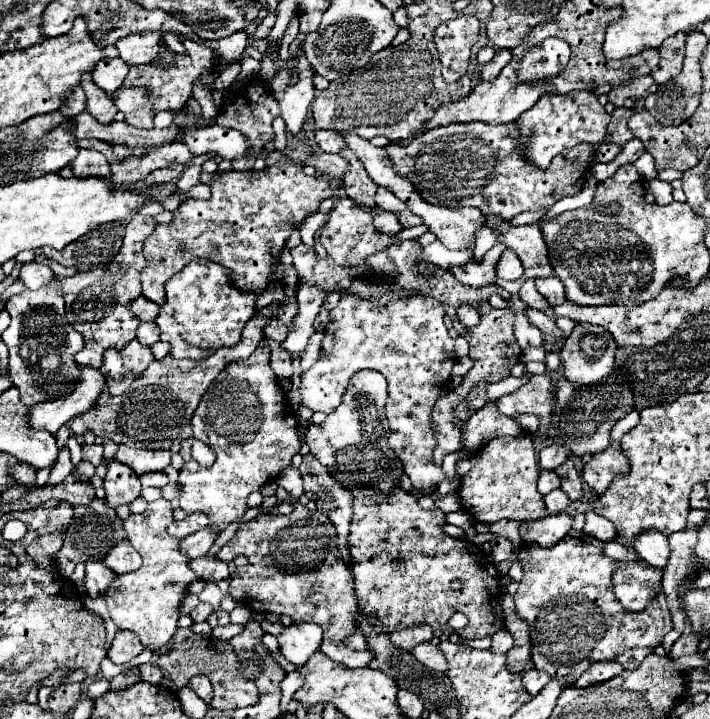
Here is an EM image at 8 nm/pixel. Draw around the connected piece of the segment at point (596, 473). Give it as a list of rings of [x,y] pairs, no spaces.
[[[612,443],[608,449],[604,449],[604,453],[594,455],[582,469],[582,479],[586,481],[586,485],[598,493],[604,495],[606,489],[610,487],[614,475],[626,475],[630,471],[628,459],[622,453],[618,443]]]

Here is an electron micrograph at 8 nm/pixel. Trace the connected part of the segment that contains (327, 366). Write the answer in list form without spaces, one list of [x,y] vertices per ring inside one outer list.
[[[342,295],[340,303],[330,311],[318,363],[300,377],[302,405],[312,411],[332,413],[340,405],[348,381],[356,371],[380,371],[388,381],[388,445],[418,491],[434,489],[446,477],[442,467],[436,467],[432,461],[432,453],[438,445],[432,409],[455,362],[452,361],[454,339],[448,335],[442,319],[444,307],[440,301],[422,295],[398,299],[384,307],[376,307],[356,295]]]

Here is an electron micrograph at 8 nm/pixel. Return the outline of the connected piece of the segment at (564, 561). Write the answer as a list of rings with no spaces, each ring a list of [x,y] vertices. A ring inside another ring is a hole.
[[[560,541],[552,549],[522,549],[518,553],[524,577],[520,589],[514,595],[516,613],[530,625],[532,639],[532,663],[534,669],[548,673],[552,679],[566,679],[566,685],[574,685],[576,677],[584,673],[596,661],[616,661],[624,669],[636,669],[658,645],[662,645],[666,633],[672,629],[670,613],[666,607],[664,593],[658,593],[648,609],[640,613],[628,613],[614,597],[612,573],[618,569],[618,563],[602,553],[600,547],[594,547],[584,541]]]

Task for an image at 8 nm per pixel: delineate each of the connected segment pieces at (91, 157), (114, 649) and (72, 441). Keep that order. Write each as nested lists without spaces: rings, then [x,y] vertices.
[[[80,149],[78,157],[72,161],[72,171],[76,177],[86,179],[86,177],[100,177],[100,179],[110,179],[110,163],[108,159],[92,149]]]
[[[116,631],[116,637],[112,641],[112,647],[108,651],[108,659],[112,659],[116,665],[126,665],[136,655],[142,653],[142,643],[132,631]]]
[[[71,436],[66,447],[70,451],[72,464],[76,466],[82,460],[82,446],[77,442],[75,436]]]

